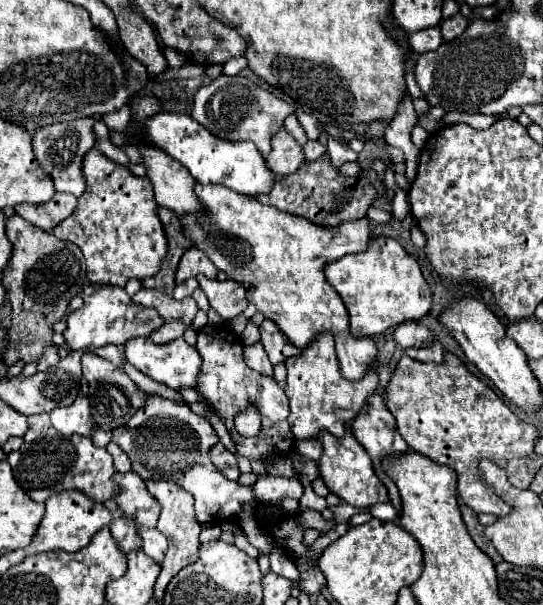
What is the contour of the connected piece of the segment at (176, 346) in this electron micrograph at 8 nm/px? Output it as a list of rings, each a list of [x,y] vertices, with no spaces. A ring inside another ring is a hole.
[[[132,338],[124,344],[124,356],[142,374],[146,374],[148,378],[152,378],[160,384],[166,384],[168,388],[174,388],[174,390],[184,388],[184,386],[194,388],[196,376],[200,372],[200,364],[202,364],[202,358],[196,352],[196,348],[190,346],[184,338],[176,338],[168,344],[154,344],[150,338]]]

